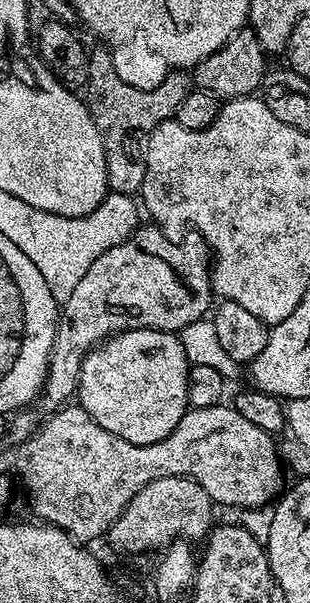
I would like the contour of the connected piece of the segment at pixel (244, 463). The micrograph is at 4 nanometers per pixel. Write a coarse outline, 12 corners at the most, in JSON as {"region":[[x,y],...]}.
{"region":[[233,404],[133,445],[81,405],[25,446],[35,518],[105,538],[136,491],[190,477],[218,507],[284,489],[275,438]]}

